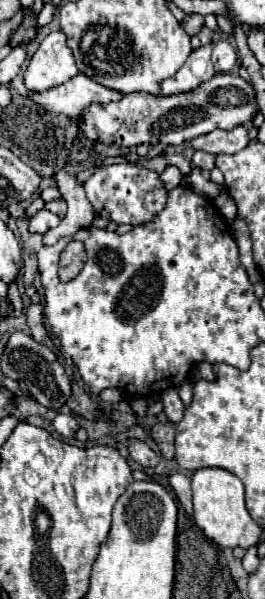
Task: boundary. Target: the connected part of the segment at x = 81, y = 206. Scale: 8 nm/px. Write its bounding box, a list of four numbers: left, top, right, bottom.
[42,172,96,246]

